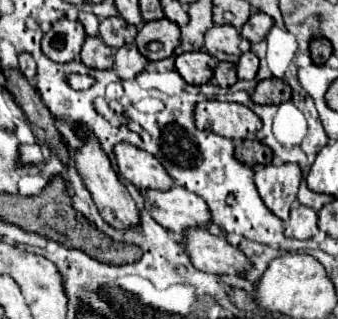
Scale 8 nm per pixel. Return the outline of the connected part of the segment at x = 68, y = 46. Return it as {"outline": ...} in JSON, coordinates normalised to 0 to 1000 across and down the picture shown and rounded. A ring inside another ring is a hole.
{"outline":[[[198,56],[163,69],[151,94],[121,125],[121,157],[157,194],[210,194],[251,132],[251,88],[240,69],[210,69]]]}

